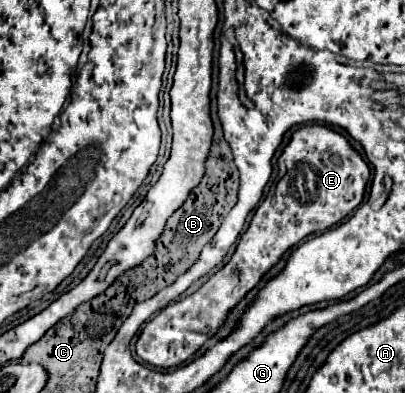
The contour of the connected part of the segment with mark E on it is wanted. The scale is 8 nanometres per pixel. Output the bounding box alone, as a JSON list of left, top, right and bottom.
[137,125,369,369]

